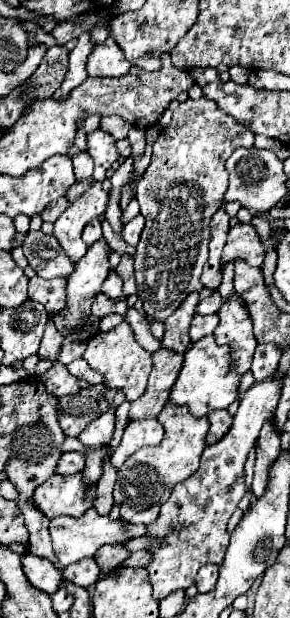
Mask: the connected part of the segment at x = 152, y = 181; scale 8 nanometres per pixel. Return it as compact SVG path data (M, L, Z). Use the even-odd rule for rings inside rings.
M201 97L199 101L187 99L173 111L173 121L167 125L153 143L151 163L137 183L137 201L141 205L141 215L145 217L145 227L135 249L135 281L139 299L143 301L145 313L157 321L165 321L185 297L193 291L201 291L201 271L207 261L209 245L209 221L213 213L223 205L223 193L227 189L227 157L239 147L253 147L253 131L237 123L231 115L223 113L215 101Z

